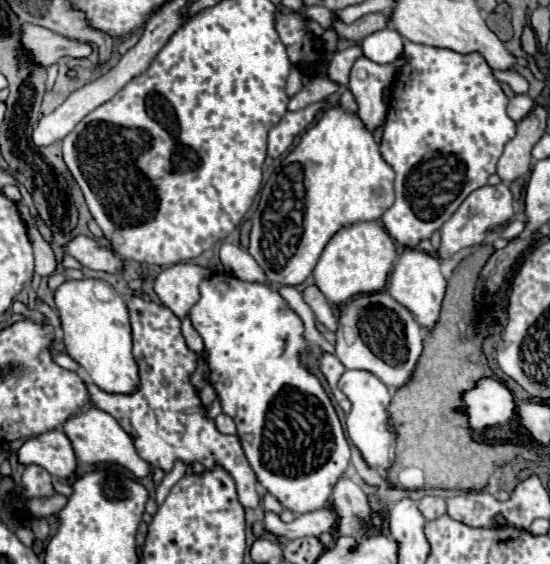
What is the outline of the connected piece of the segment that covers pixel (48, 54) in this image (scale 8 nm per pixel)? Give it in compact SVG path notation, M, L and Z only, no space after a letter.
M22 24L22 36L20 36L20 46L28 56L32 58L34 64L40 64L44 68L52 66L58 62L62 56L74 56L74 58L84 58L92 52L88 44L80 44L76 40L64 38L52 30L40 28L36 24Z

